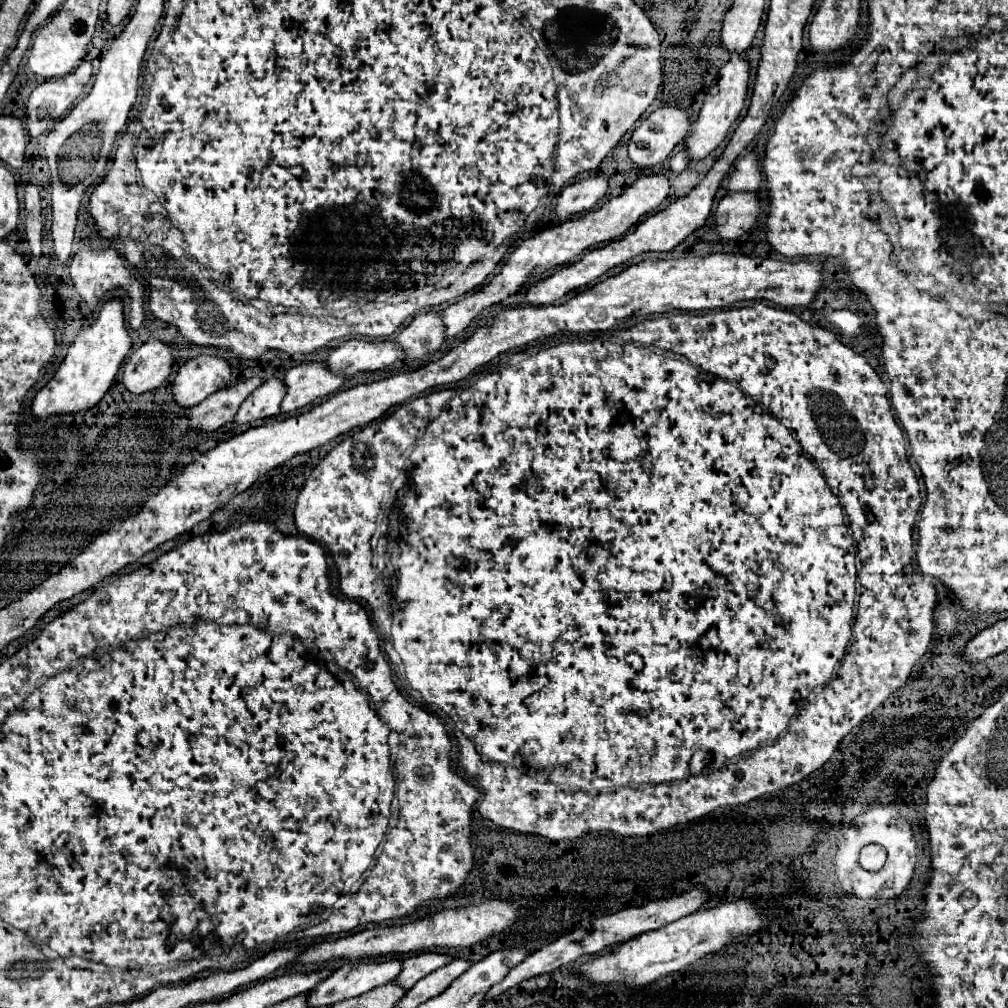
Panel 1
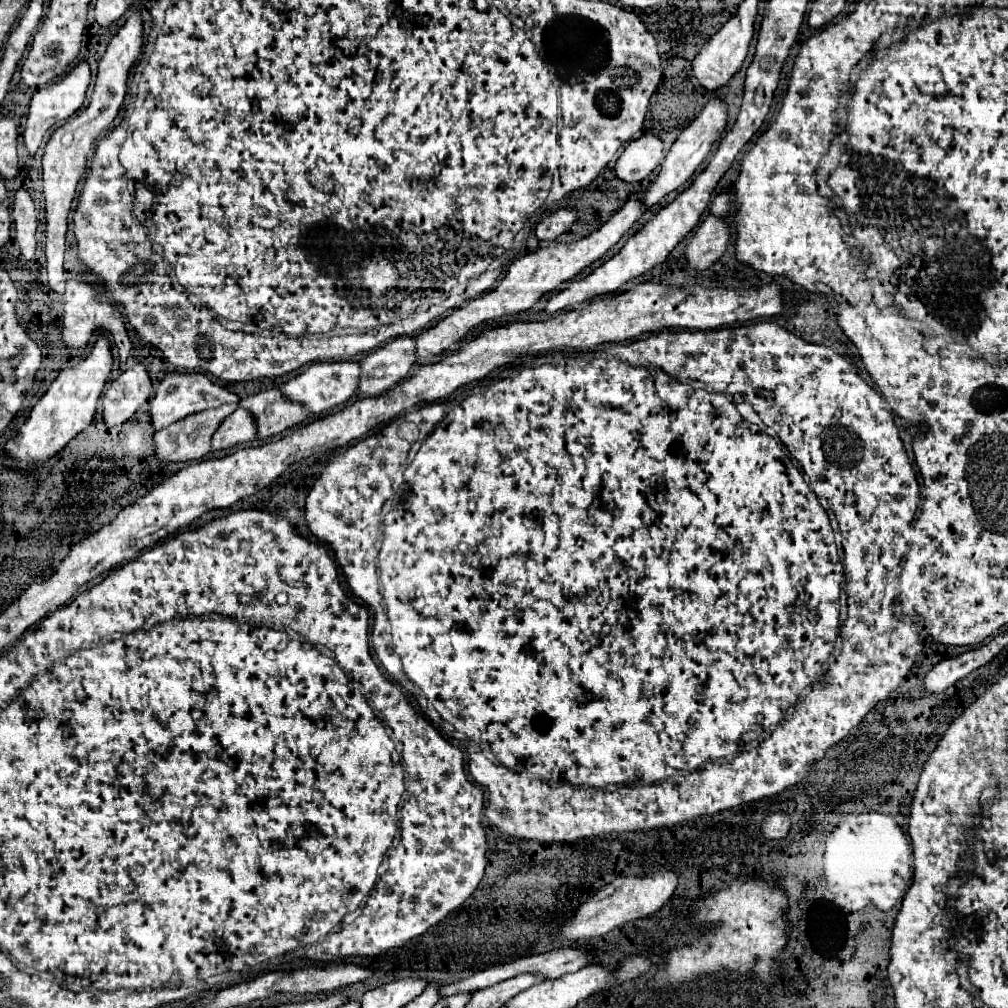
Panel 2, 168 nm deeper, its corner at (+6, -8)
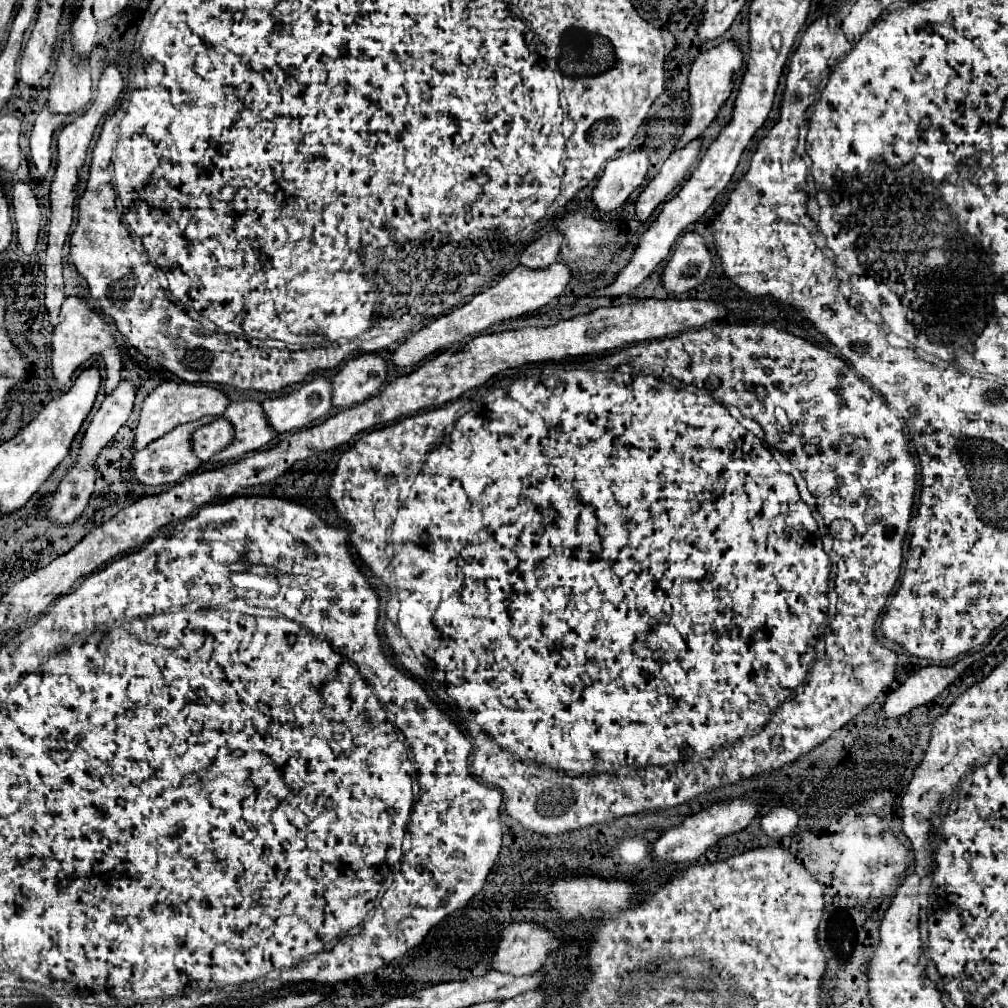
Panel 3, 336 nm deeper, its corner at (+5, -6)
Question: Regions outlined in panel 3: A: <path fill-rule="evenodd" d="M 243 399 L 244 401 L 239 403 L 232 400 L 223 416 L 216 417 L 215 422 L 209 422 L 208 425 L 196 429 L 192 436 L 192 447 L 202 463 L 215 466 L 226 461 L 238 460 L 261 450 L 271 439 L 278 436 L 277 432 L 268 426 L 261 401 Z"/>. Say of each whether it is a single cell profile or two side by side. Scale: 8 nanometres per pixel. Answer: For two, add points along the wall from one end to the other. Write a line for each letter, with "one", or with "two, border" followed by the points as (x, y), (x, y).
A: two, border (221, 417), (224, 417), (233, 427), (234, 438), (209, 463)

